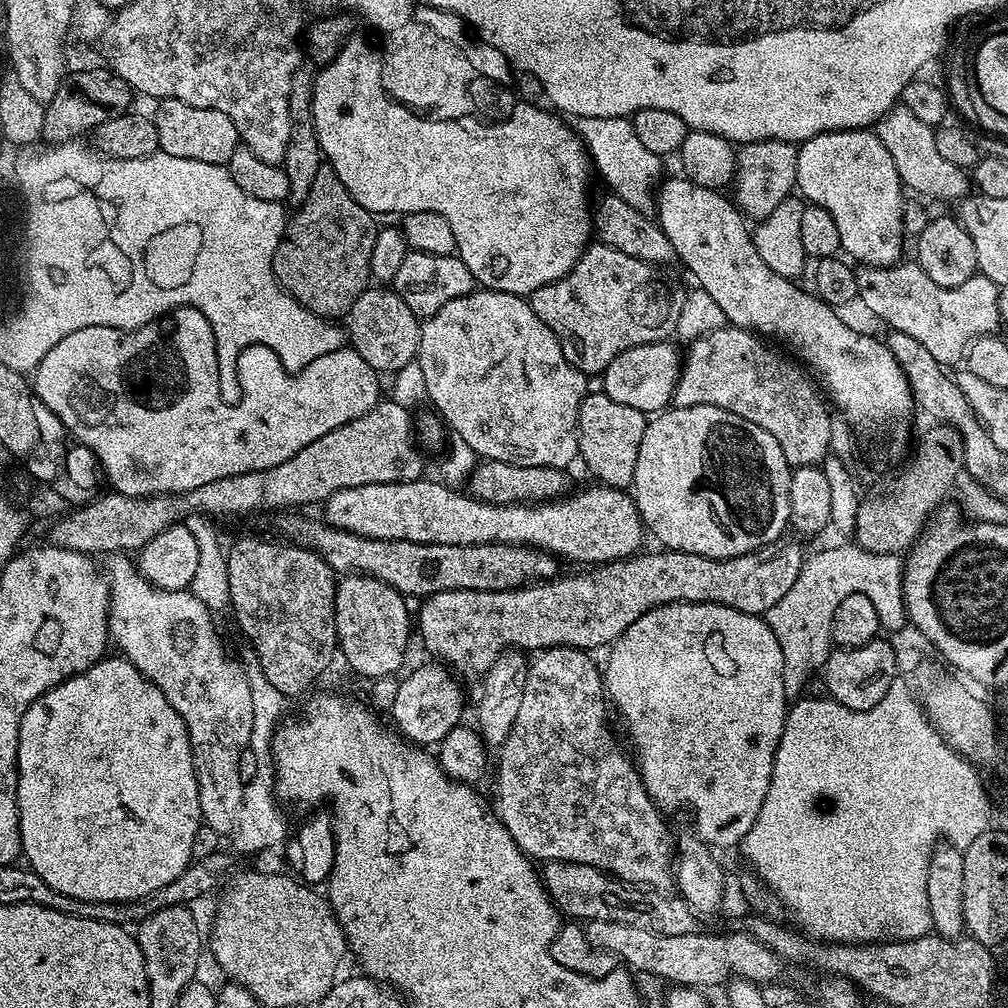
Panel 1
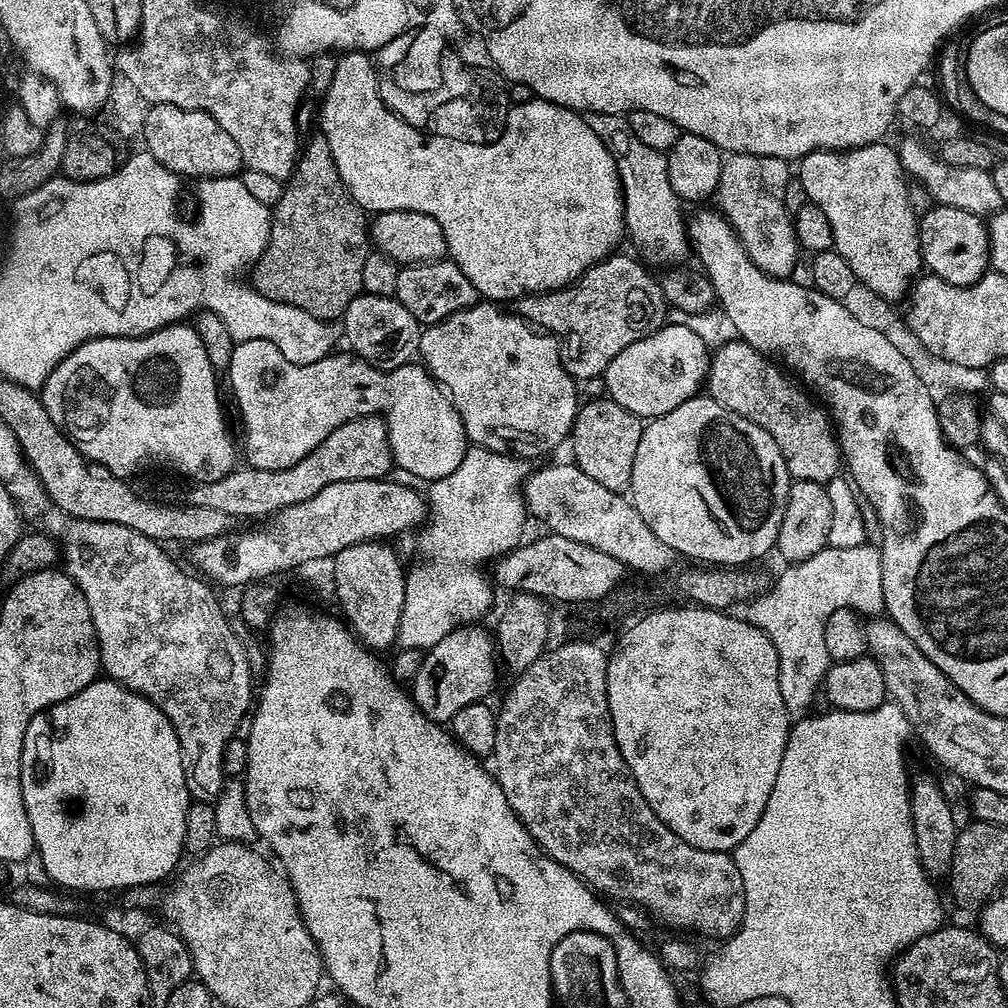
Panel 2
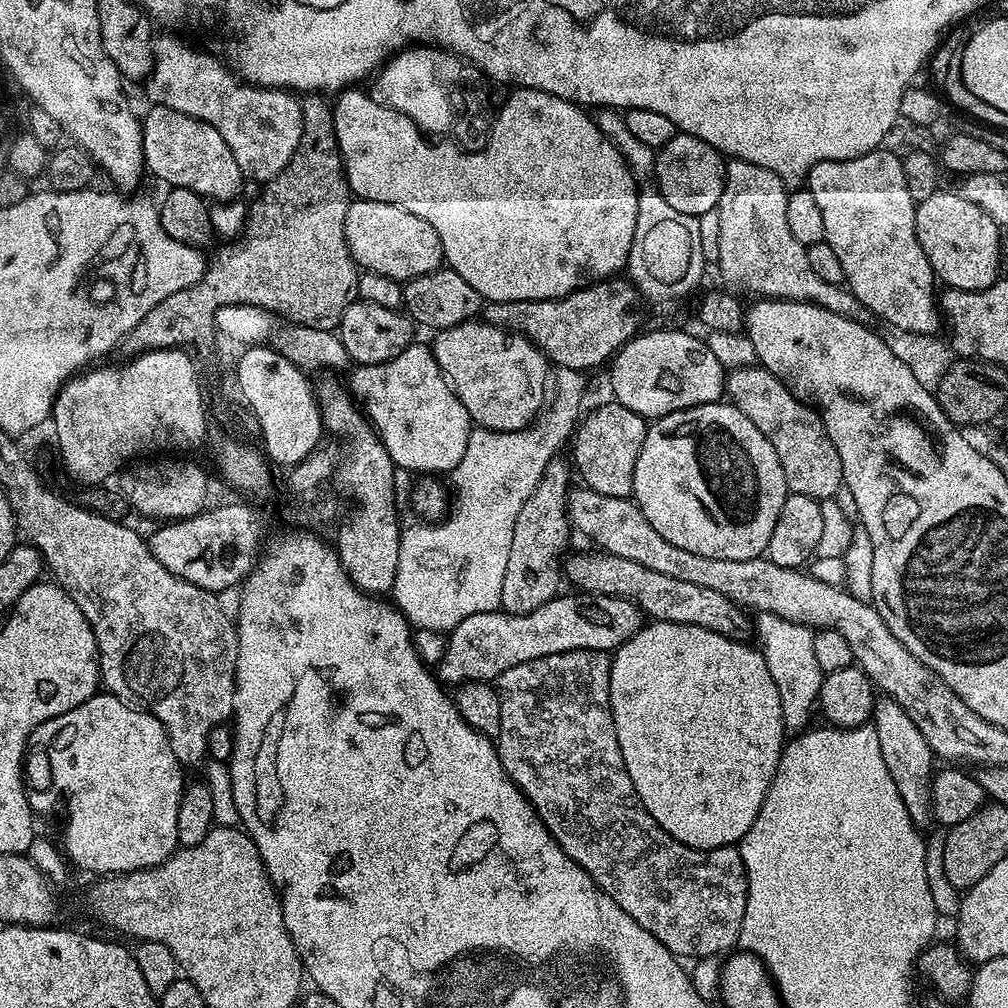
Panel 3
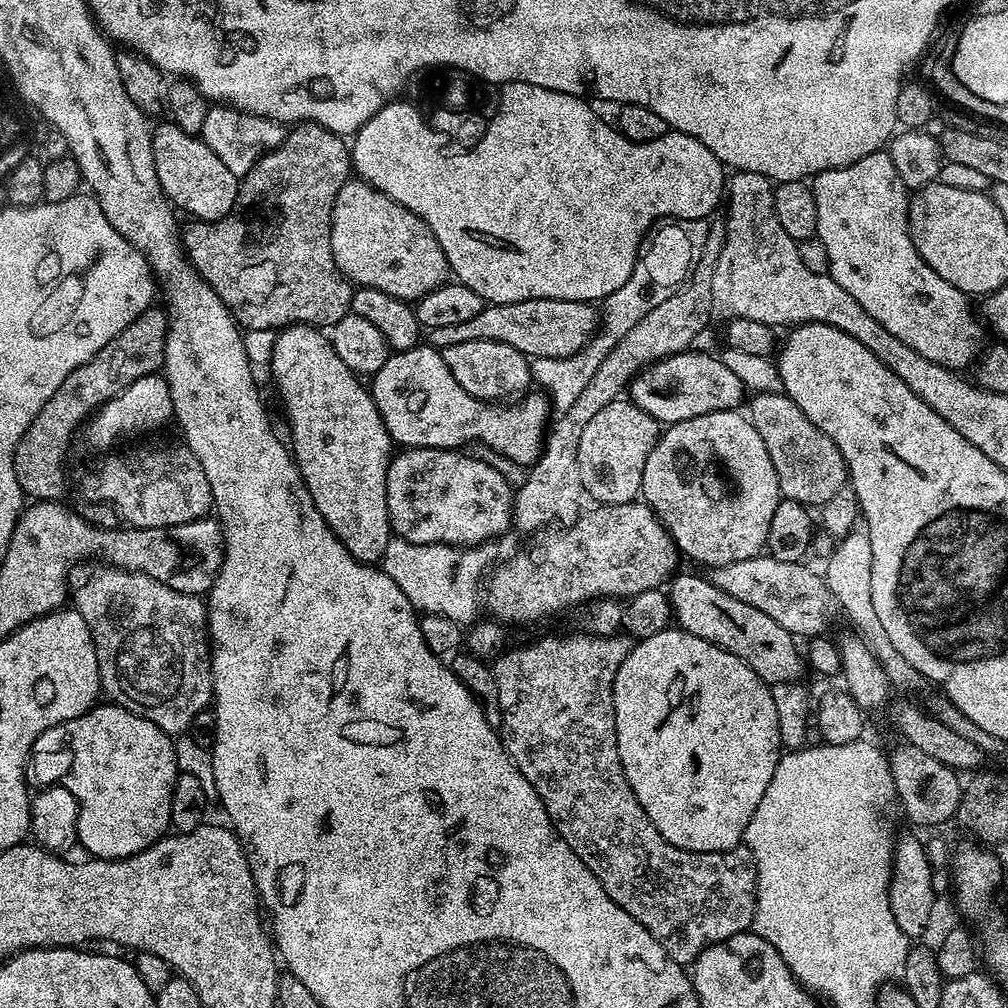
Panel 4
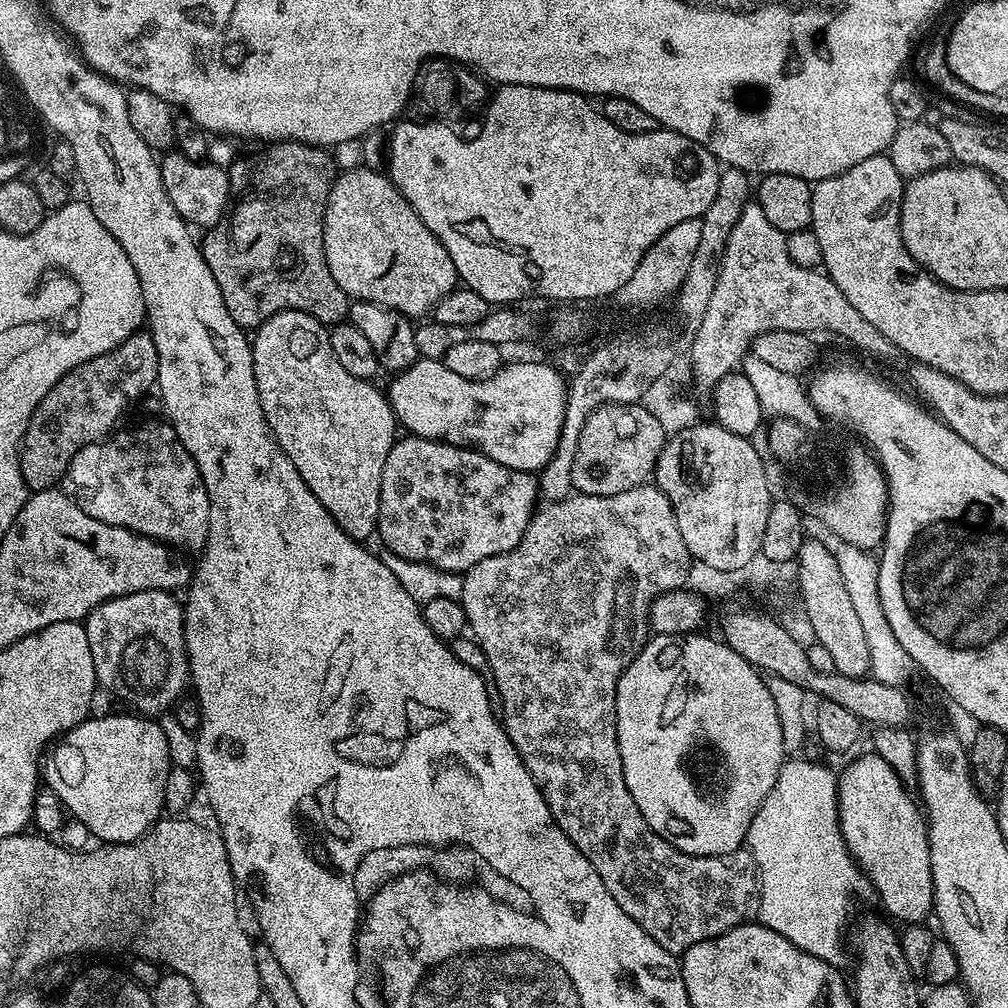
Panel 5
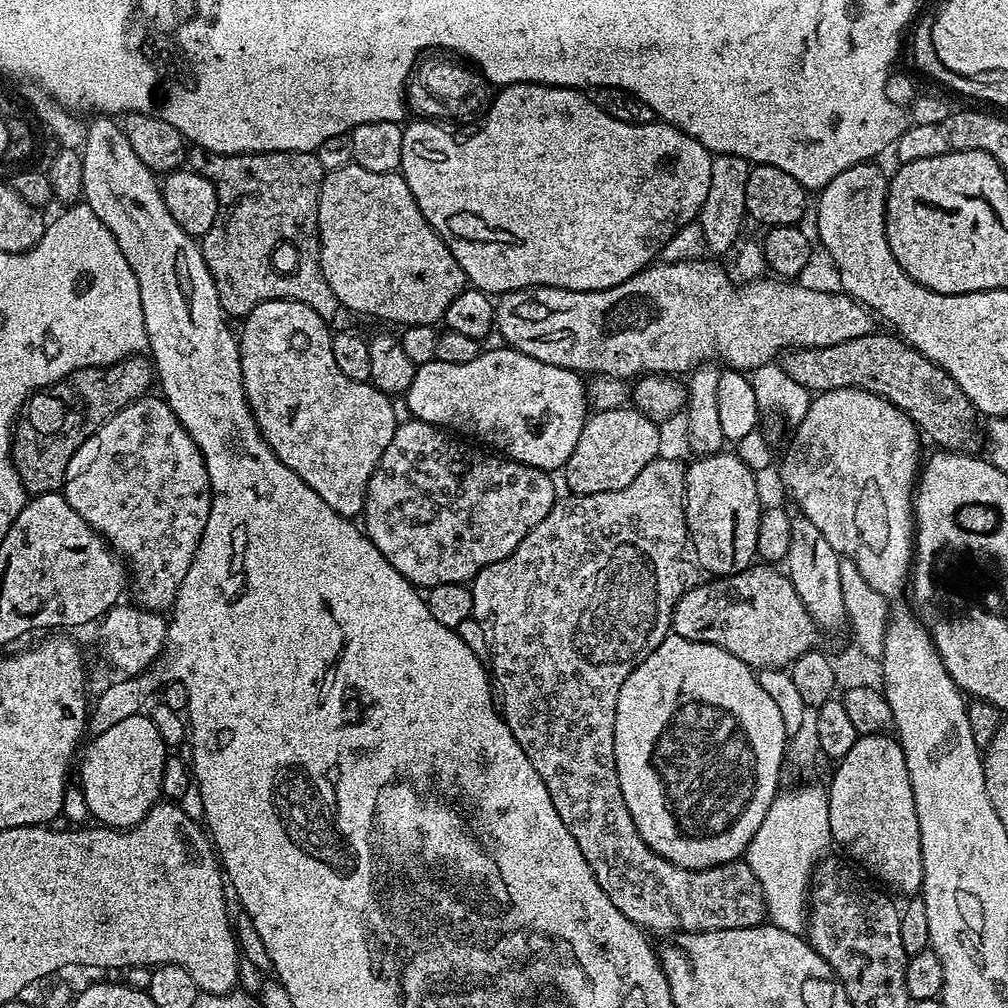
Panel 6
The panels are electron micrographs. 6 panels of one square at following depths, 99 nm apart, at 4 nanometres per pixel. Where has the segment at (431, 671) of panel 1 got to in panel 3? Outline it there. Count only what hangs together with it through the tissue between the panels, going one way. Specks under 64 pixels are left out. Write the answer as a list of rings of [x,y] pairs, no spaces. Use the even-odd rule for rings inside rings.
[[[579,590],[571,594],[573,596],[558,594],[530,614],[510,614],[503,610],[470,614],[470,618],[458,622],[458,626],[447,633],[448,645],[438,666],[439,679],[448,686],[471,680],[496,682],[506,670],[534,658],[578,650],[611,653],[634,638],[636,631],[646,623],[640,607],[621,596]]]

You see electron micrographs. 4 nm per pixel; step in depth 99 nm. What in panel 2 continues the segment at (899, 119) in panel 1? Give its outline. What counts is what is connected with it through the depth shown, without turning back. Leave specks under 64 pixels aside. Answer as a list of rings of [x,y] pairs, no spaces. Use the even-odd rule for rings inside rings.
[[[904,140],[895,145],[895,150],[900,165],[904,167],[905,177],[921,184],[930,194],[933,205],[954,206],[954,210],[970,210],[970,214],[981,218],[991,217],[993,212],[1000,211],[1002,201],[994,186],[991,171],[974,170],[971,166],[950,166],[920,140]]]

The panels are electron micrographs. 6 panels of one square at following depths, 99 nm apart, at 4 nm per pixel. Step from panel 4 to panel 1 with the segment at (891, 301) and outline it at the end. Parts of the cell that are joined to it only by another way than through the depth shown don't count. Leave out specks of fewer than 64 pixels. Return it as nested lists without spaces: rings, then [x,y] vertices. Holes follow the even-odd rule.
[[[847,128],[841,132],[823,132],[803,141],[796,153],[796,188],[808,204],[830,210],[830,218],[834,218],[838,226],[838,238],[845,257],[851,258],[857,265],[870,268],[888,268],[901,259],[900,251],[906,243],[902,226],[906,189],[898,178],[894,158],[890,158],[875,131]]]

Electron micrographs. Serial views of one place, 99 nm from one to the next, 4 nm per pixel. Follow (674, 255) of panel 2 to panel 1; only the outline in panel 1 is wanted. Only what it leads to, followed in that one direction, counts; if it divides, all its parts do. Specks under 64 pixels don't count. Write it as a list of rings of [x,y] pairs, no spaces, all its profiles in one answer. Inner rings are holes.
[[[585,116],[575,117],[574,127],[576,132],[579,134],[580,139],[583,140],[585,147],[588,150],[588,154],[591,160],[591,163],[594,165],[595,171],[596,168],[600,171],[600,176],[609,184],[611,195],[622,198],[624,202],[630,202],[630,206],[634,206],[634,210],[639,212],[651,213],[654,208],[654,189],[661,183],[662,175],[660,176],[660,171],[663,170],[665,161],[658,154],[653,154],[651,150],[646,150],[646,145],[644,145],[641,140],[638,139],[638,134],[634,134],[634,126],[632,125],[631,119],[625,118],[623,116],[615,116],[614,118],[586,118]]]

